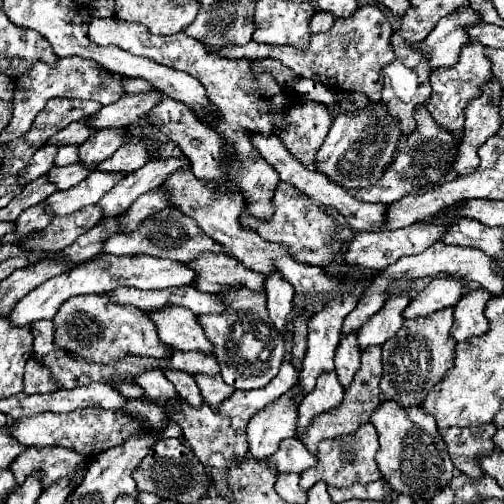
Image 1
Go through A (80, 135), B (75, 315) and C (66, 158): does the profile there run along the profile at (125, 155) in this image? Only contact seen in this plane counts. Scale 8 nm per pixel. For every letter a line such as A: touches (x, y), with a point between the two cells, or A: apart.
A: apart
B: apart
C: apart

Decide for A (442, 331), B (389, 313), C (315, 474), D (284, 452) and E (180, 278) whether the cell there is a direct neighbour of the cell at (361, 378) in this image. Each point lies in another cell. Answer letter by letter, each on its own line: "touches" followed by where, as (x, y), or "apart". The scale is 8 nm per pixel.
A: touches (381, 374)
B: touches (371, 346)
C: touches (339, 437)
D: touches (306, 447)
E: apart

